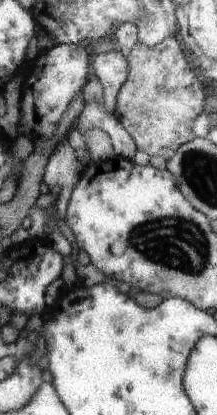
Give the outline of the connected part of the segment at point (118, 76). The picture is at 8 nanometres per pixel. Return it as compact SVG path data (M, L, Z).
M121 51L91 55L91 70L102 83L102 108L111 115L115 112L118 91L128 78L127 58Z

